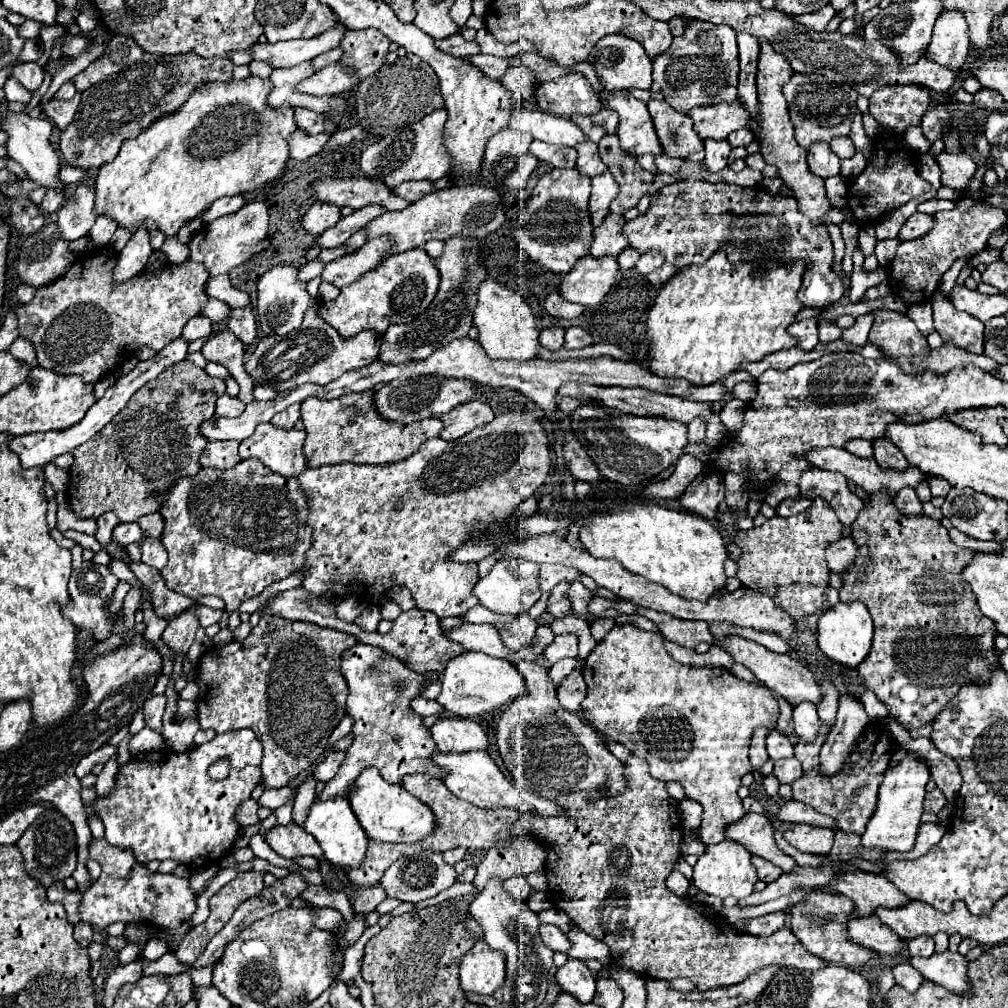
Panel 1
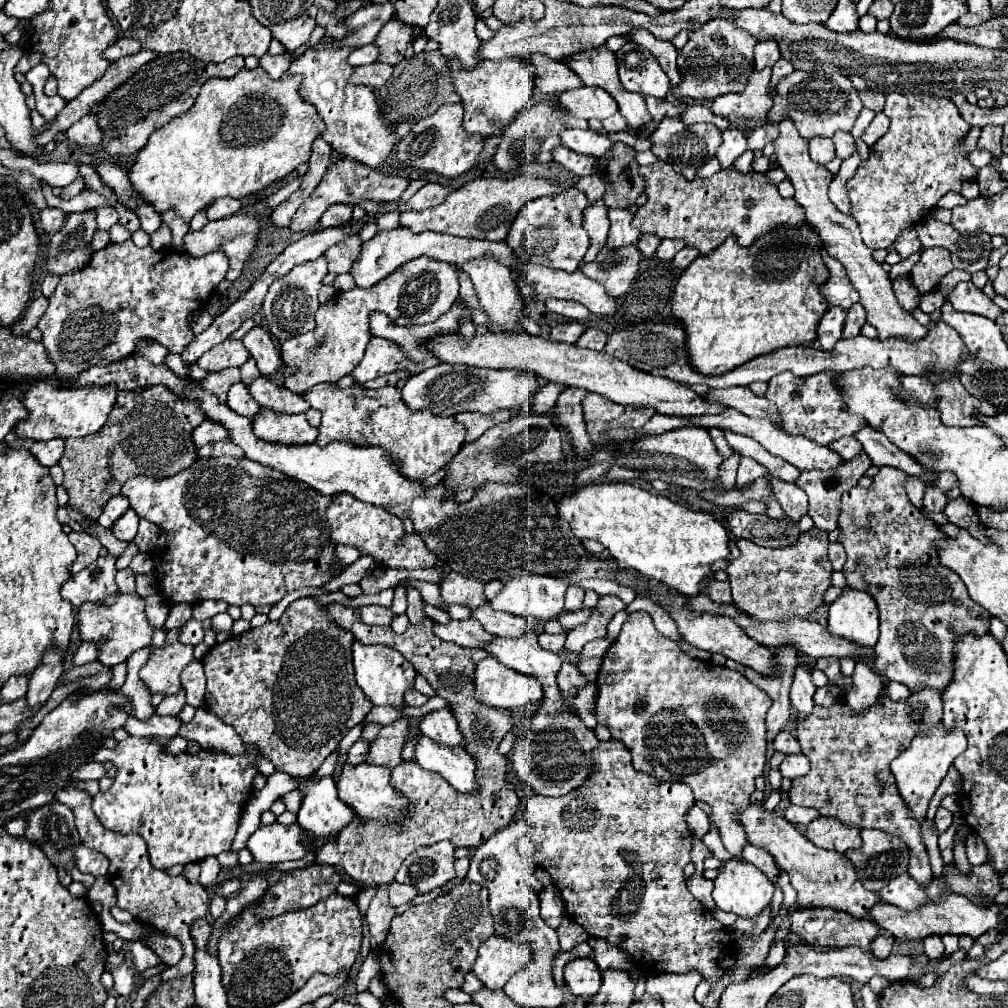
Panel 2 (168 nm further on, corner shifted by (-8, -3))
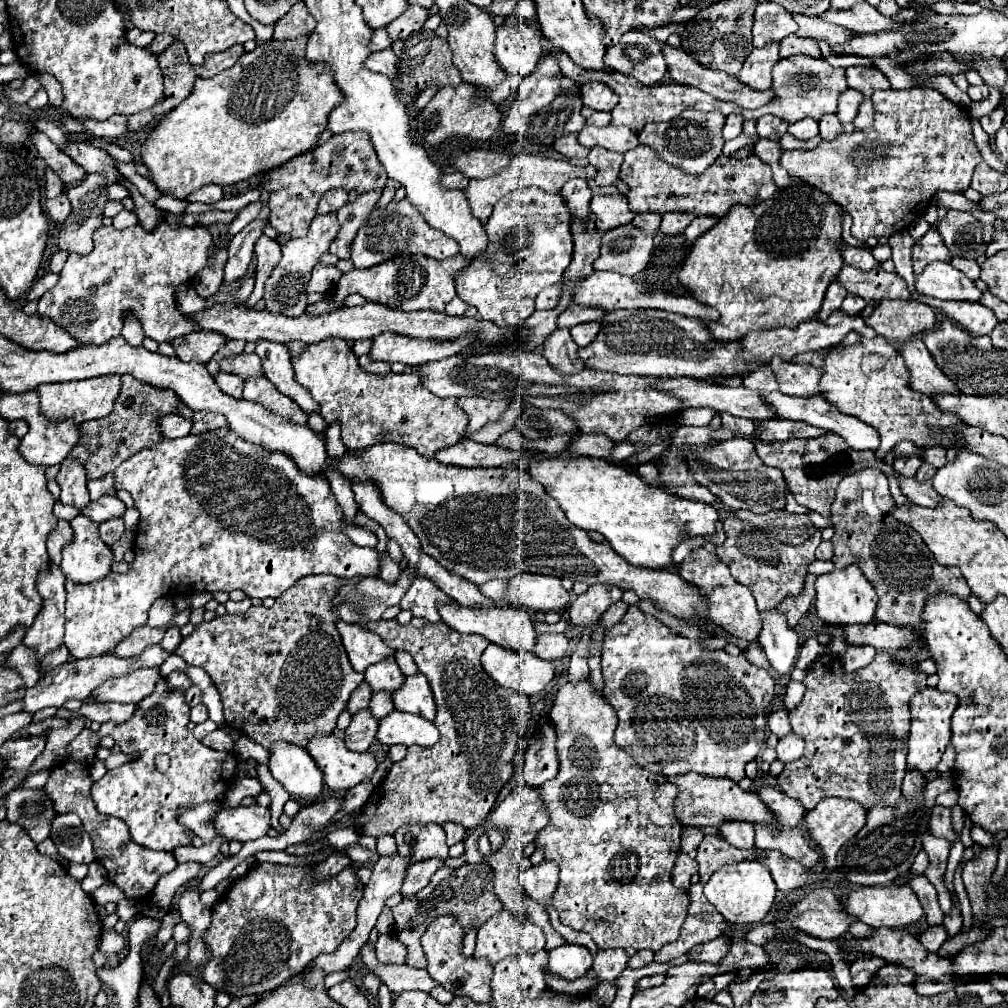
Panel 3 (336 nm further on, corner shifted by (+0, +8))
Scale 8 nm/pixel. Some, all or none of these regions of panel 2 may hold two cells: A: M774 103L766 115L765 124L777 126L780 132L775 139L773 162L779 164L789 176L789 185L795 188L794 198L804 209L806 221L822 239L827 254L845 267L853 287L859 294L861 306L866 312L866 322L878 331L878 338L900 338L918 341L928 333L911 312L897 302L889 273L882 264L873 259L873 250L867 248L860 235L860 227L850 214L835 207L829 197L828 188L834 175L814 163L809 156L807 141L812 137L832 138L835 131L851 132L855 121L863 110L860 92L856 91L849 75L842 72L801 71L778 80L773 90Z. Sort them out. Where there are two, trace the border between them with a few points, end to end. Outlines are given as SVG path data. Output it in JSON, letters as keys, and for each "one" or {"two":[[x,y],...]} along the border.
{"A":{"two":[[775,125],[784,118],[788,118],[797,132],[807,140]]}}

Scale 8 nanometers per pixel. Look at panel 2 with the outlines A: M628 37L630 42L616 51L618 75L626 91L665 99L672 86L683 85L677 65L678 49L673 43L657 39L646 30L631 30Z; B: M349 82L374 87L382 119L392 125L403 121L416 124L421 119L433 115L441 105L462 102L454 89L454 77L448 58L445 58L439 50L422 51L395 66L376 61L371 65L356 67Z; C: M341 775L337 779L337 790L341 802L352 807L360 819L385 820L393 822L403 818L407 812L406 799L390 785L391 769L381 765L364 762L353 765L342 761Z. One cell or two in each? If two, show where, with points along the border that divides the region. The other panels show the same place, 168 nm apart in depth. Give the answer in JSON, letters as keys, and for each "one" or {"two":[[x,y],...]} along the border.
{"A":{"two":[[630,42],[640,44],[655,57],[669,79],[671,86]]},"B":{"two":[[394,66],[391,76],[376,90]]},"C":"one"}

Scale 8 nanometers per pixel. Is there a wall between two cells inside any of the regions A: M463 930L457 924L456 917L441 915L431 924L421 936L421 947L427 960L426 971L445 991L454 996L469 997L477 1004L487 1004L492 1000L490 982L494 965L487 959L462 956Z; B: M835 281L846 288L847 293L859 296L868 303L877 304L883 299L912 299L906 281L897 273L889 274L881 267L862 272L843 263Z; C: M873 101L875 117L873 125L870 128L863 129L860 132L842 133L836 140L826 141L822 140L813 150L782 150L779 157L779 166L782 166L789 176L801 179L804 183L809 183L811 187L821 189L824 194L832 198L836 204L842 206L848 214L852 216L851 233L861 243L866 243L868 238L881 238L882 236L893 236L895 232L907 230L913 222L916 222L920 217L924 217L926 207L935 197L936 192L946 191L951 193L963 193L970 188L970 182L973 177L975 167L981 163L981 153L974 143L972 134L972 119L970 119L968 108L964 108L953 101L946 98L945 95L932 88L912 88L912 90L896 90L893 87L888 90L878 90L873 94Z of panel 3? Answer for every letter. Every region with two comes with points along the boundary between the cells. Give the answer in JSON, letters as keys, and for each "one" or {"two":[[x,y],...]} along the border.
{"A":"one","B":"one","C":"one"}

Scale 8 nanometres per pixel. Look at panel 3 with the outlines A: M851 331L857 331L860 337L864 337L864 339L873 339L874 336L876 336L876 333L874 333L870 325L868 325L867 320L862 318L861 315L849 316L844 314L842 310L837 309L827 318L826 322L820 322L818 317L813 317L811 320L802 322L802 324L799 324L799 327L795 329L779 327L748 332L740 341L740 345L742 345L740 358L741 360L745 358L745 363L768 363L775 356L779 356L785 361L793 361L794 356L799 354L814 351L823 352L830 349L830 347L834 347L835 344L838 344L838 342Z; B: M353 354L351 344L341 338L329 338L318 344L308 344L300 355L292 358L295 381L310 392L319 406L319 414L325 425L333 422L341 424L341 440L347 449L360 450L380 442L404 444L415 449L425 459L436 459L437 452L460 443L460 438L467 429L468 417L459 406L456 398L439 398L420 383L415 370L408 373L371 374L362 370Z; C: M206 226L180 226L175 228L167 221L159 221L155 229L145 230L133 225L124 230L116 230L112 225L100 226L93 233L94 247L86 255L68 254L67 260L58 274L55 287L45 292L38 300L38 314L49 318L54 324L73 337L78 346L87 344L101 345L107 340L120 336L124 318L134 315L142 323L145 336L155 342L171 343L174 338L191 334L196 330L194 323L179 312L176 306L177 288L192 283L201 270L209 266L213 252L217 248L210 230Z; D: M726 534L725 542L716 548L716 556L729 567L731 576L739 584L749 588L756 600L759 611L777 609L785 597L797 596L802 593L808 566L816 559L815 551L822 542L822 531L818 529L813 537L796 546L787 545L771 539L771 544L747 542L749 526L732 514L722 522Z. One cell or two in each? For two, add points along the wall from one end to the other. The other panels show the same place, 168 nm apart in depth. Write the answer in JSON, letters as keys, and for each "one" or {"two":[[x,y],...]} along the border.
{"A":"one","B":"one","C":"one","D":"one"}

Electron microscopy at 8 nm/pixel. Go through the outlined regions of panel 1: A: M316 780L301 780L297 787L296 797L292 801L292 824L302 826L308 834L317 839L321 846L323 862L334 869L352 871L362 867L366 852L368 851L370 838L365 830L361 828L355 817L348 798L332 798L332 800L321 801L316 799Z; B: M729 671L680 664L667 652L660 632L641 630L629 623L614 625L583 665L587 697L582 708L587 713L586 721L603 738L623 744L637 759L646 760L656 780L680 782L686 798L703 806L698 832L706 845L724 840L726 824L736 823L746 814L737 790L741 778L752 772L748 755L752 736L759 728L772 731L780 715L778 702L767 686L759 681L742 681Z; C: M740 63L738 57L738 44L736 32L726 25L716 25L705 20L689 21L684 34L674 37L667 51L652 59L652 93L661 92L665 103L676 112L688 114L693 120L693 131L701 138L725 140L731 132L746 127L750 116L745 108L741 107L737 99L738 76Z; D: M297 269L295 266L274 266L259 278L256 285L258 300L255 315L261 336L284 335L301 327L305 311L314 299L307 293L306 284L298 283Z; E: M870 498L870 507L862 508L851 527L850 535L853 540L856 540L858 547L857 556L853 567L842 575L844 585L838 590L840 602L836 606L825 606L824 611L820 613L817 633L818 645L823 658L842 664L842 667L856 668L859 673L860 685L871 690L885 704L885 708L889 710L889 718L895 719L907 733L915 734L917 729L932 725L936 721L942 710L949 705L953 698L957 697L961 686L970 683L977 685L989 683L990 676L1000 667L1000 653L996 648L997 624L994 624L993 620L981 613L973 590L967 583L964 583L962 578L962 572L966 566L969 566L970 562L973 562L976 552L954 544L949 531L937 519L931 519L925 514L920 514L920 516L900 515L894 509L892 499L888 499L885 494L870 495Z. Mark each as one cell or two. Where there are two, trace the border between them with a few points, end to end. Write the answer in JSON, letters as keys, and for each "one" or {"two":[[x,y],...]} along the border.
{"A":{"two":[[316,799],[312,803],[302,826]]},"B":"one","C":{"two":[[736,99],[731,103],[721,102],[708,106],[696,106],[688,113]]},"D":"one","E":{"two":[[840,601],[860,601],[866,608],[873,623],[870,649],[865,659],[857,668]]}}

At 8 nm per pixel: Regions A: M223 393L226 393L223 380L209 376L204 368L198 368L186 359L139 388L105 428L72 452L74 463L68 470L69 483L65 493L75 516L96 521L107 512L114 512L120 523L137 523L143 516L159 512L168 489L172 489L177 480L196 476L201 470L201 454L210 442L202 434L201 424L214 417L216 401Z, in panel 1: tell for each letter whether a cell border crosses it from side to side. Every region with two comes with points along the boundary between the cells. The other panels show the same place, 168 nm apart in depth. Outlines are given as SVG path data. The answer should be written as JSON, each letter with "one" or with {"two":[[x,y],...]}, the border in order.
{"A":"one"}

